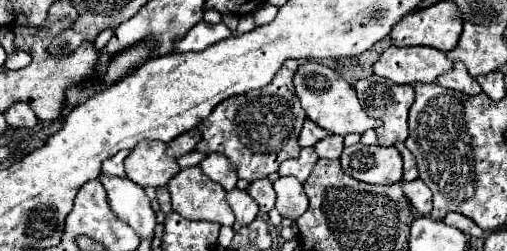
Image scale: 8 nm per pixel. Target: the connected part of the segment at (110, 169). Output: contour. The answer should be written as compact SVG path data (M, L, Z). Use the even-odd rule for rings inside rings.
M117 152L115 156L111 156L109 160L103 162L103 174L107 176L119 176L119 178L127 178L125 170L123 170L123 160L129 152Z

